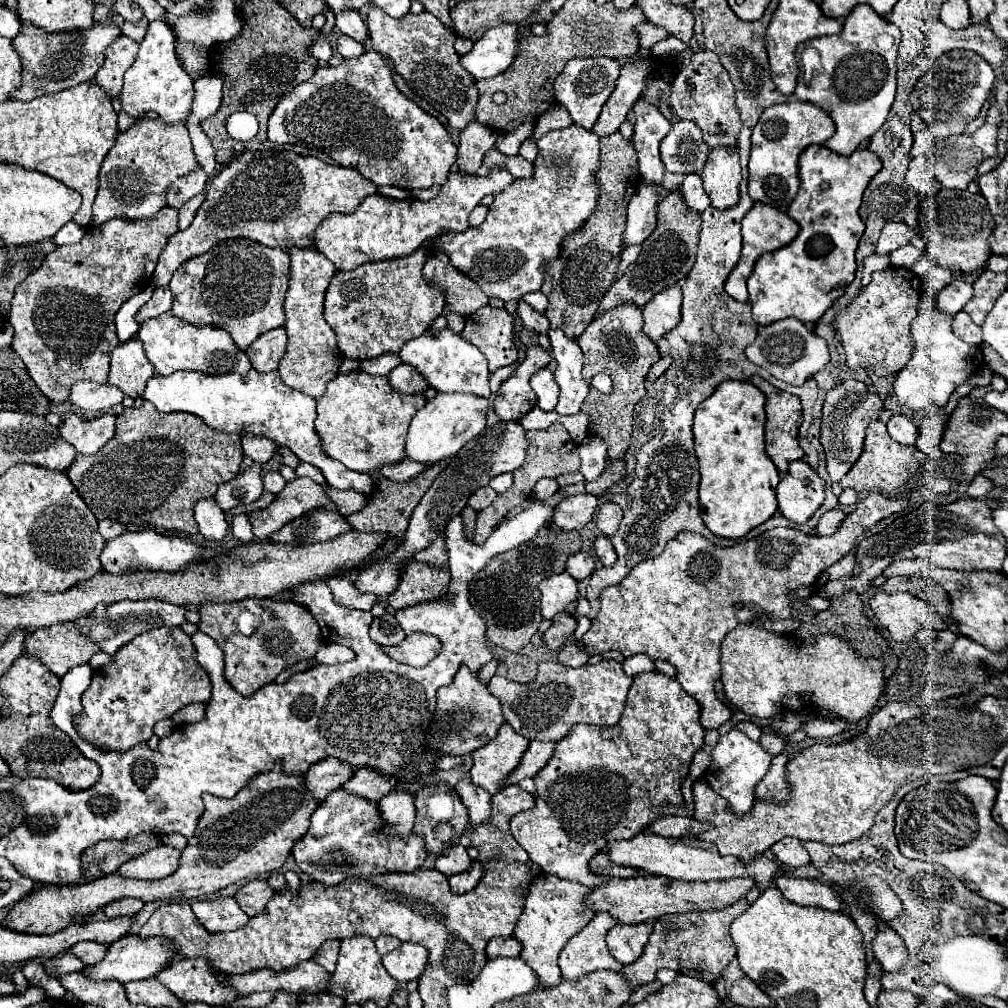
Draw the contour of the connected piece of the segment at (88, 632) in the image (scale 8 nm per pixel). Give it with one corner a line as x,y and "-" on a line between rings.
146,599
146,601
118,601
118,603
110,603
106,607
106,613
104,615
110,621
108,625
106,623
100,623
94,613
88,613
86,617
82,617
82,619
78,619
74,623
76,623
76,627
80,629
80,633
84,637
92,639
100,647
100,651
104,651
108,655
114,655
122,645
130,643
140,633
146,633
146,631
156,629
156,627
182,625
186,621
184,619
184,613
186,613
186,607
178,607
178,605
156,601
156,599

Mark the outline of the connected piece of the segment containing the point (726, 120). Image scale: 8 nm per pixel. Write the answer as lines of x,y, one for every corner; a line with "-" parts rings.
700,49
692,55
690,65
678,71
676,79
672,81
670,107
678,119
690,119
702,129
704,143
710,149
736,145
742,121
738,117
738,109
734,103
734,85
716,53

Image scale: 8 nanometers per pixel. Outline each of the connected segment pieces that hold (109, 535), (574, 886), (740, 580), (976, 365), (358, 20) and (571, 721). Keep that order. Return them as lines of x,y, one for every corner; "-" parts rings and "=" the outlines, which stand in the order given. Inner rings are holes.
104,519
104,521
98,523
98,533
102,535
104,541
110,541
110,539
114,539
114,537
118,537
118,535
124,533
124,525
118,523
118,521
=
550,873
538,875
538,881
530,887
530,893
526,897
524,913
520,915
520,921
514,929
514,937
522,943
520,957
534,969
538,975
538,981
546,987
556,987
562,981
560,969
558,969
558,955
568,943
570,937
582,931
582,927
588,925
588,921
594,917
594,911
584,905
586,895
592,889
586,885
580,885
576,881
566,881
560,877
554,877
=
870,493
830,537
778,527
760,535
760,543
750,539
734,547
718,547
700,533
678,533
658,557
638,563
622,583
600,593
600,611
590,631
582,637
586,645
582,649
588,655
616,649
624,657
644,653
652,661
670,661
678,671
676,679
682,689
702,707
700,721
704,729
718,729
732,717
728,705
716,699
714,693
714,681
720,677
720,643
726,633
754,619
750,605
764,609
774,619
810,621
816,611
794,613
792,601
808,599
814,593
818,575
848,555
856,547
858,535
902,509
902,497
888,499
880,493
-
762,553
766,553
766,561
762,561
=
919,311
918,317
912,321
912,339
914,339
914,355
910,359
910,363
896,375
894,379
894,393
900,401
900,405
908,407
908,409
932,409
936,407
944,407
950,399
950,395
954,393
954,389
958,385
962,385
972,373
976,373
982,367
982,351
978,345
968,345
962,339
958,339
952,333
952,317
948,313
942,311
930,311
923,313
=
342,11
342,13
338,13
336,15
336,27
344,35
356,39
358,43
364,43
368,39
368,27
366,27
366,23
364,23
364,19
360,17
358,11
=
604,659
598,665
584,665
578,669
546,661
542,663
542,669
532,683
520,685
506,677
494,675
488,683
488,689
500,699
506,723
510,723
520,735
530,741
538,739
558,743
576,723
598,727
616,725
622,715
630,683
632,677
622,671
618,661

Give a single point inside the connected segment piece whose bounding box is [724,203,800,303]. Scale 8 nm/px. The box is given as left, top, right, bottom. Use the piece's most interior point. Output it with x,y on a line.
764,229

